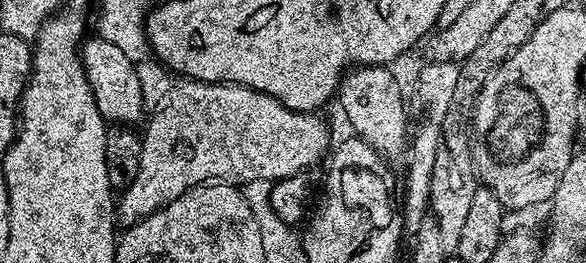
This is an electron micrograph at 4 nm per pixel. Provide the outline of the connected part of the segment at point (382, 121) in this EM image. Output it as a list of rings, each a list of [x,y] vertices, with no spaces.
[[[356,64],[341,78],[338,87],[338,99],[340,98],[340,106],[352,125],[351,133],[366,142],[377,155],[385,154],[388,158],[395,154],[403,155],[410,138],[404,94],[390,71],[388,66]]]

